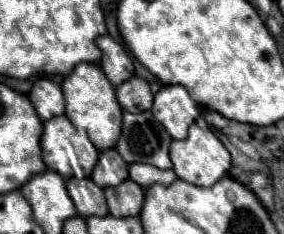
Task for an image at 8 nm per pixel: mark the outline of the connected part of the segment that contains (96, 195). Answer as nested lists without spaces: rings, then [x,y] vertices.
[[[89,177],[67,179],[67,193],[73,199],[75,209],[81,217],[91,217],[91,215],[105,217],[109,213],[103,189],[99,185],[95,185]]]

